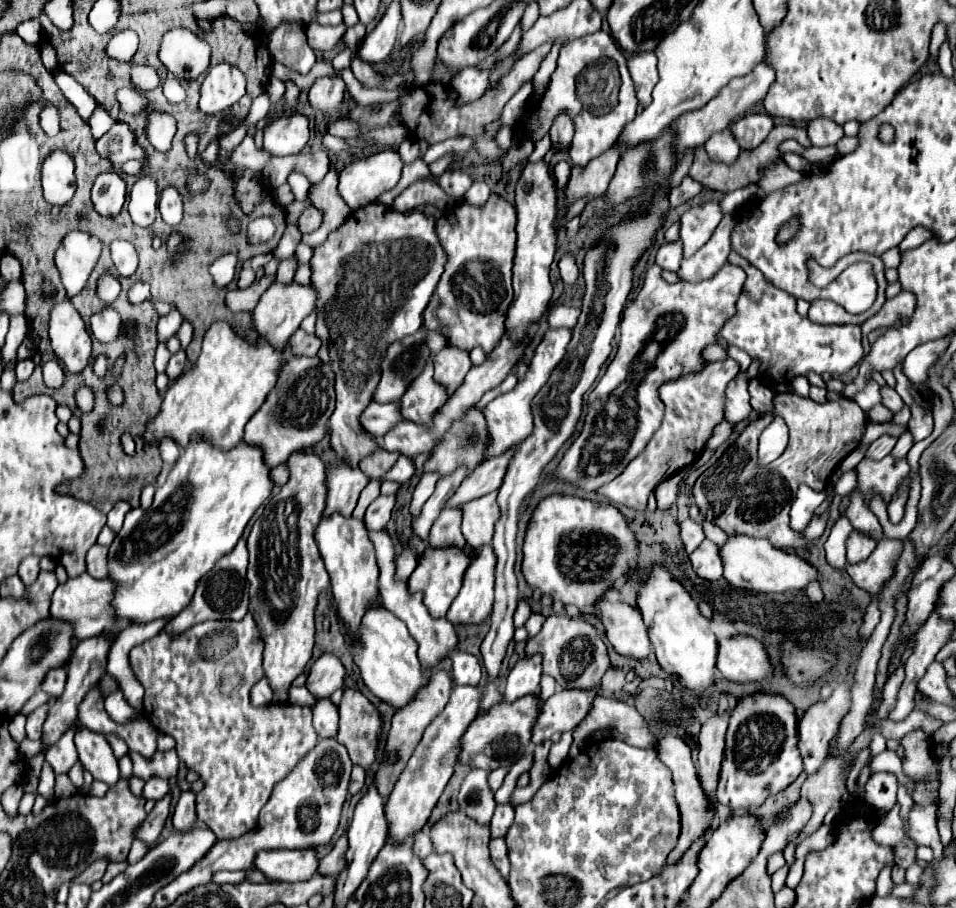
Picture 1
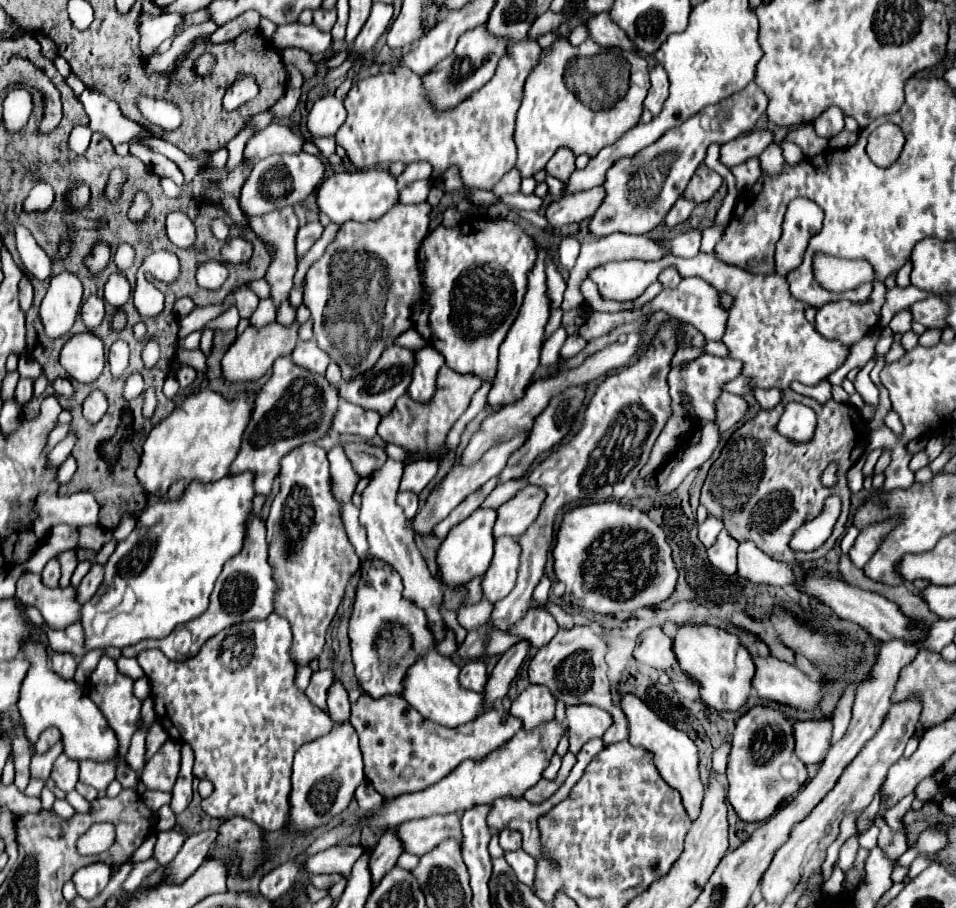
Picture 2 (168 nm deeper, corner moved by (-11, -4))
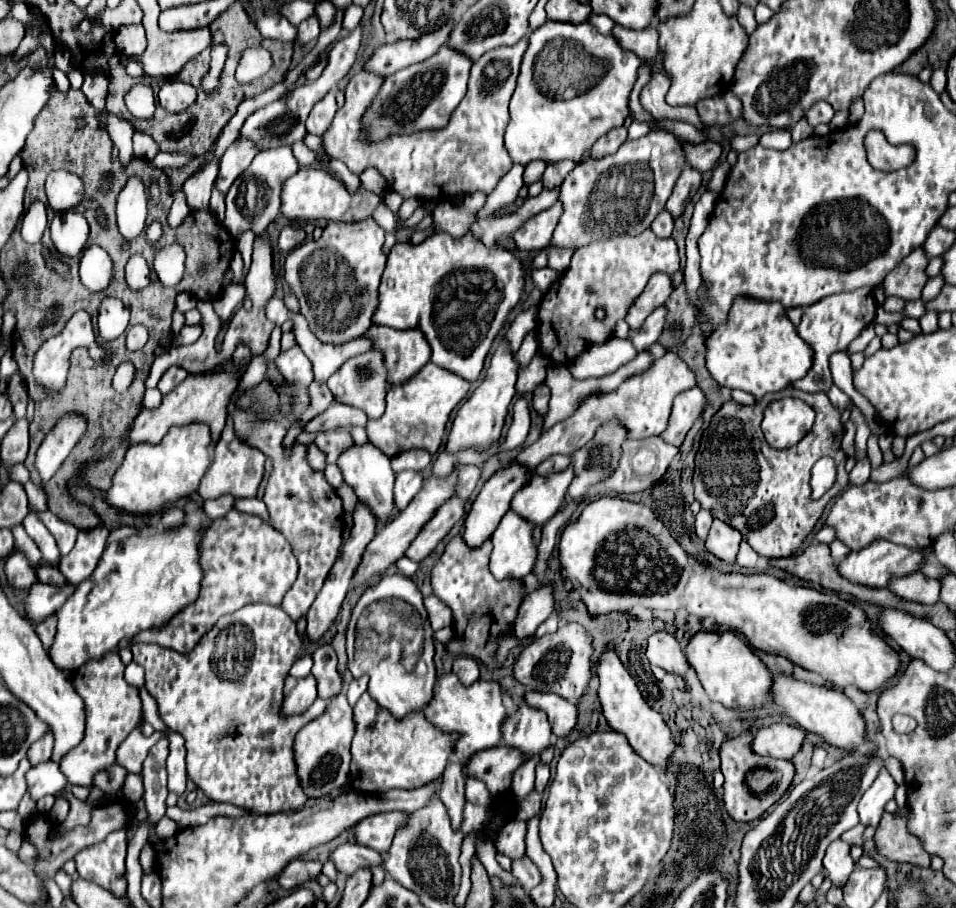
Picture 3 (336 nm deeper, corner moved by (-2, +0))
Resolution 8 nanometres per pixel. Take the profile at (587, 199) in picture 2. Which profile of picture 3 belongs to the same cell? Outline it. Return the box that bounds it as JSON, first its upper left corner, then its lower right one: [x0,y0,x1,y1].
[513,203,563,251]

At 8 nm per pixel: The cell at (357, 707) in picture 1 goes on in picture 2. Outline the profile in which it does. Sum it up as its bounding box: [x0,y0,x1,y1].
[350,693,522,797]

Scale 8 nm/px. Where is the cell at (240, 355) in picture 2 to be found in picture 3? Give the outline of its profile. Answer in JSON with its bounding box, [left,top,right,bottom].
[123,365,239,449]

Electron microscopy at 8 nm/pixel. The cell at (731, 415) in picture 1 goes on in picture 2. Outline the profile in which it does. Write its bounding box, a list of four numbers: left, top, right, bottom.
[716,391,748,431]

